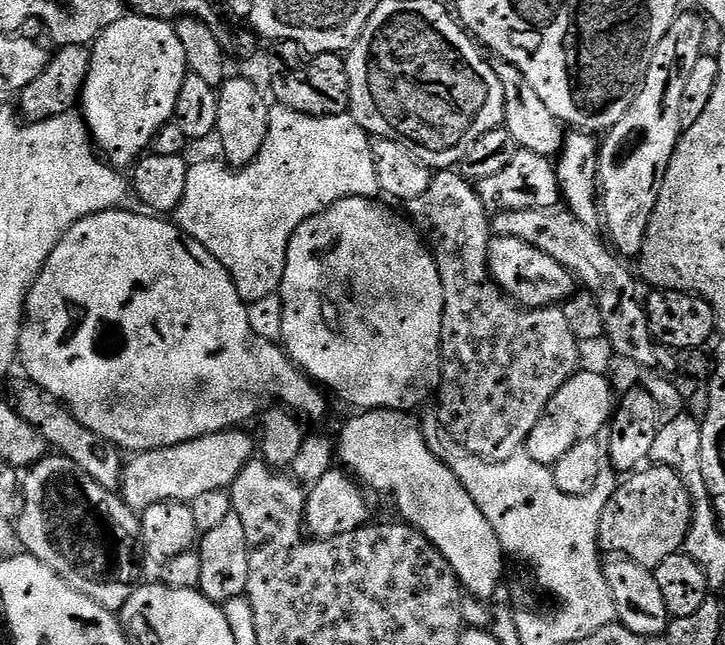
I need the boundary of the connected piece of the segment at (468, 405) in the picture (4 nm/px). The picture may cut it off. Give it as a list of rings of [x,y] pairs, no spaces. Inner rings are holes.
[[[437,171],[426,194],[407,201],[406,208],[411,223],[436,259],[444,283],[439,423],[449,436],[476,455],[490,461],[509,460],[527,445],[530,430],[538,426],[538,418],[542,418],[550,398],[562,390],[571,376],[581,371],[582,342],[574,330],[570,330],[563,307],[525,308],[496,284],[488,269],[490,209],[482,202],[479,191],[459,171]]]

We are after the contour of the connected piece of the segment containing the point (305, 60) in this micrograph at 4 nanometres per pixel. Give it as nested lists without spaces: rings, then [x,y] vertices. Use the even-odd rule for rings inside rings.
[[[291,42],[275,45],[268,60],[268,72],[272,75],[272,92],[281,104],[290,110],[298,110],[311,116],[342,116],[349,111],[350,82],[348,65],[343,55],[334,52],[312,52],[298,50]]]

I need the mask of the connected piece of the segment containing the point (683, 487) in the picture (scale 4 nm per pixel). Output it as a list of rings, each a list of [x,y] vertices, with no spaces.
[[[663,466],[648,467],[631,473],[625,479],[628,481],[625,484],[623,481],[617,487],[610,502],[606,502],[606,510],[602,510],[598,526],[598,538],[605,553],[625,556],[628,560],[638,562],[638,566],[655,570],[662,562],[666,562],[666,558],[685,547],[685,540],[692,524],[693,499],[682,476],[675,469]]]

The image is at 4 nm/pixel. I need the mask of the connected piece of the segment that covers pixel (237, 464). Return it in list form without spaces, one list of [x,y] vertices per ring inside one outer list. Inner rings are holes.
[[[243,427],[228,428],[224,432],[215,432],[206,434],[202,438],[194,438],[184,443],[178,443],[170,447],[155,448],[152,451],[137,453],[130,464],[125,465],[123,469],[120,487],[121,497],[124,503],[131,506],[133,511],[143,512],[150,505],[162,501],[182,501],[191,503],[194,498],[203,495],[206,491],[218,490],[222,488],[229,489],[231,484],[241,473],[242,469],[249,463],[256,454],[256,444],[252,436]]]

